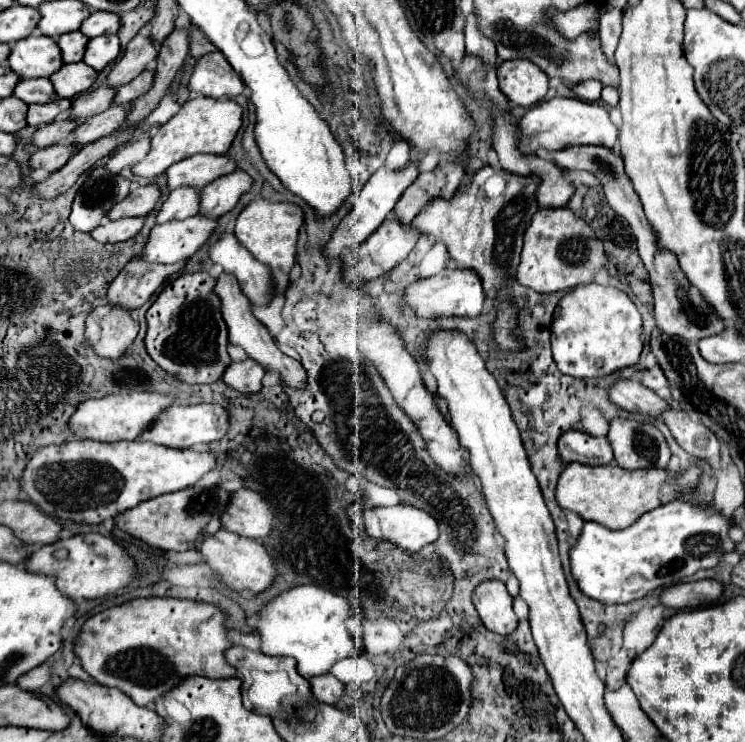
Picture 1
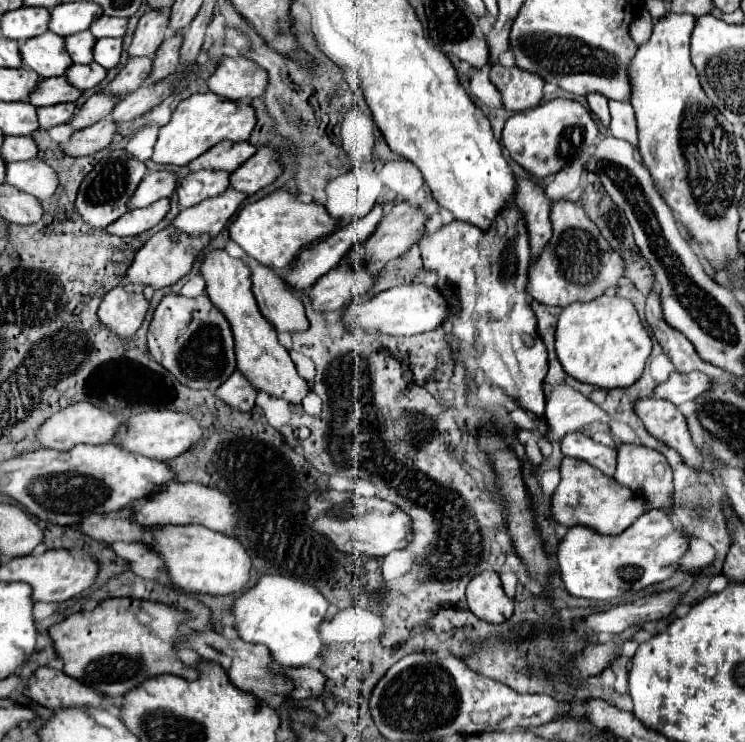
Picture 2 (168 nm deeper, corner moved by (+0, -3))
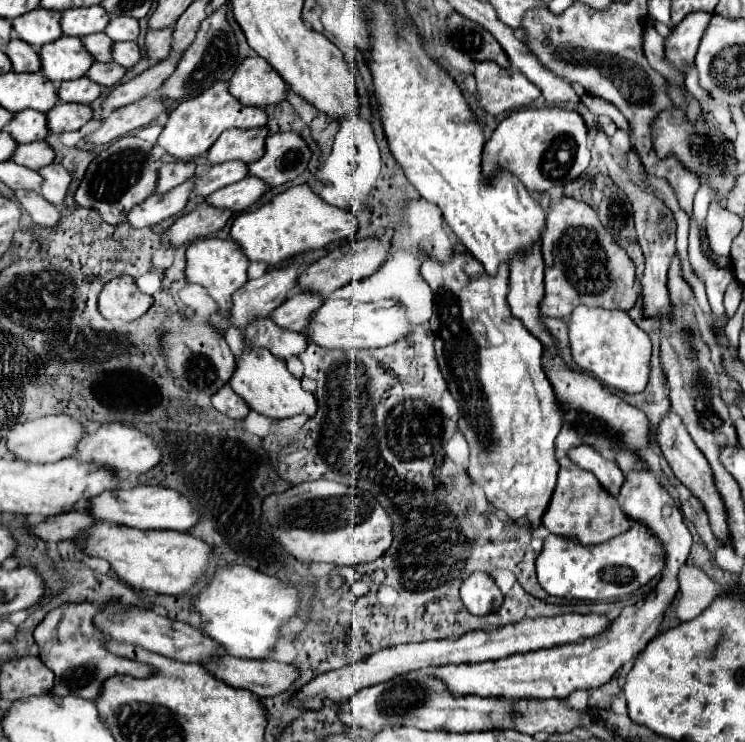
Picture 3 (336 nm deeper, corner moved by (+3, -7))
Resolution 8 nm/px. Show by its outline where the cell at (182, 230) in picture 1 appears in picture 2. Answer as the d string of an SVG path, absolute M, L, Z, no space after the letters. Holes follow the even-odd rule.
M228 188L222 194L208 198L206 202L200 202L198 206L190 206L182 210L172 222L172 226L176 226L182 232L188 232L190 236L196 236L202 232L216 236L232 218L232 214L238 210L244 198L246 198L244 192Z

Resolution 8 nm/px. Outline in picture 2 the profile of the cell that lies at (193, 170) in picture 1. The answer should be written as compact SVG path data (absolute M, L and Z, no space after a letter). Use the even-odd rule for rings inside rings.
M248 140L246 142L218 142L214 150L208 150L202 154L202 158L196 158L190 162L190 170L228 170L234 172L240 168L252 154L256 152L256 146L252 146Z

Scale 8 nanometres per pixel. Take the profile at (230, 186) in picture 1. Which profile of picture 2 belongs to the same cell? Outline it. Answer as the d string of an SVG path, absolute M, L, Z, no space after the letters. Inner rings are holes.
M260 146L252 158L248 158L238 170L232 172L230 186L250 196L270 186L280 174L282 174L280 152L268 146Z

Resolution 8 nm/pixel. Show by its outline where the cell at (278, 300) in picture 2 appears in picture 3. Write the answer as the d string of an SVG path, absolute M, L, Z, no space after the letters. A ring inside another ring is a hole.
M255 318L243 330L243 338L249 346L263 346L279 358L297 356L307 348L307 336L301 332L279 330L271 318Z

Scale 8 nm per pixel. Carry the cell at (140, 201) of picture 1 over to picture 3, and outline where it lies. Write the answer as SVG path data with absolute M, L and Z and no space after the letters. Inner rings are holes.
M169 162L169 164L163 164L161 170L159 170L155 194L165 194L165 192L173 190L175 186L179 186L185 180L193 178L193 174L195 174L195 164L193 162Z

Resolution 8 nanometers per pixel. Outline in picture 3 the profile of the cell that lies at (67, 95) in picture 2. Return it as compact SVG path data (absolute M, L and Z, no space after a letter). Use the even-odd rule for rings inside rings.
M89 78L61 82L57 90L61 102L79 102L79 104L91 104L99 94L101 94L101 86L91 82Z

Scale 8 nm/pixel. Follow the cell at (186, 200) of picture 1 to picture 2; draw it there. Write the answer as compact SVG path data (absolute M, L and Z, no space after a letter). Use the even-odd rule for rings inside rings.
M198 170L182 178L176 188L182 208L194 206L206 198L222 194L230 184L230 172L226 170Z

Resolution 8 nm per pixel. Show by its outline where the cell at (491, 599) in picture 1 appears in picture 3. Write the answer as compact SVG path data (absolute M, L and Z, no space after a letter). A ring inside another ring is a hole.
M473 572L461 584L461 600L471 614L487 616L487 614L497 612L501 608L503 594L489 574Z

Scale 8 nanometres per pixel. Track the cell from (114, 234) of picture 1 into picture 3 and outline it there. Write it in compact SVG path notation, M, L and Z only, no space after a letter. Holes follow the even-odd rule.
M191 180L183 182L181 186L165 192L165 194L153 194L147 200L143 200L141 204L137 204L129 216L127 222L133 228L145 228L145 226L155 226L165 218L171 218L175 214L179 214L191 194Z

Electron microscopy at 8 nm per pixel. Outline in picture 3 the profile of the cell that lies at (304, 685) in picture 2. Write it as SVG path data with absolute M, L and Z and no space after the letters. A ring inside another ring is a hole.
M235 656L219 658L219 662L207 664L207 670L213 676L217 676L219 680L223 680L225 684L229 684L233 688L245 688L245 690L257 694L259 698L269 698L269 696L287 692L301 676L301 672L293 664L283 664L283 662L275 662L275 660L241 660Z

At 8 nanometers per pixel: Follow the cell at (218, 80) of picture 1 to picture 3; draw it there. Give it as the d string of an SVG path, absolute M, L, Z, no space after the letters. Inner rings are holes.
M259 56L245 58L229 80L229 92L241 102L265 108L285 98L285 80Z

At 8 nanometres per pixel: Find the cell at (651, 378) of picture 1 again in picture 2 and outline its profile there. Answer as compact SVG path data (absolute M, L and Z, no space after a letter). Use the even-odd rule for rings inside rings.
M674 372L670 376L670 380L656 386L654 396L666 398L678 406L682 402L696 400L698 396L702 396L706 392L710 392L710 378L706 374L702 374L702 372L690 372L690 374Z

